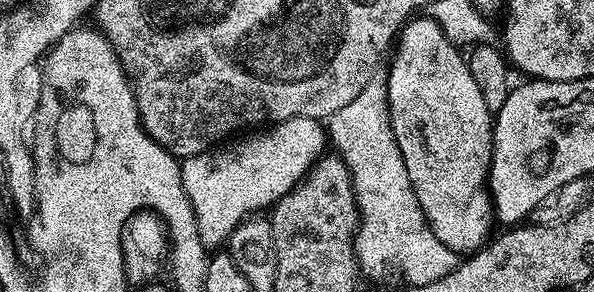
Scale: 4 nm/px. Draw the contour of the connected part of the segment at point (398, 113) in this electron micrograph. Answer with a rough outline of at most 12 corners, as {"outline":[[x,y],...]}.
{"outline":[[435,17],[404,23],[390,122],[434,235],[494,234],[494,114]]}

